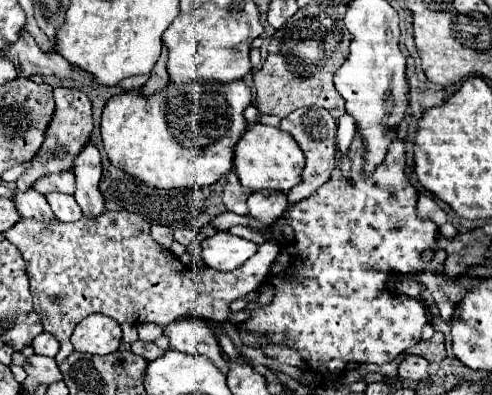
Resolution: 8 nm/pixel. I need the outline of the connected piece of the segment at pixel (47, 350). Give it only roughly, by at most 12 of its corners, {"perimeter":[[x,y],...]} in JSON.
{"perimeter":[[40,333],[32,341],[34,353],[54,357],[58,341],[54,335]]}

